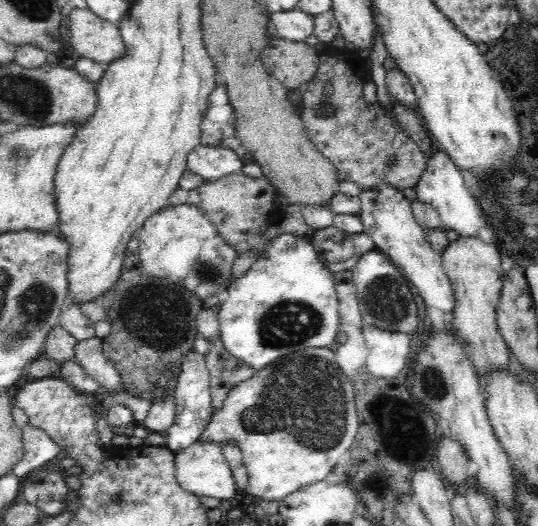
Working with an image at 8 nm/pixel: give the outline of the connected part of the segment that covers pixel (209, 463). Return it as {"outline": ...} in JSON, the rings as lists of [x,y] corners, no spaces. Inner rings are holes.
{"outline":[[[196,441],[175,453],[176,476],[181,487],[196,496],[210,496],[218,500],[230,500],[237,492],[232,469],[224,458],[220,443]]]}

